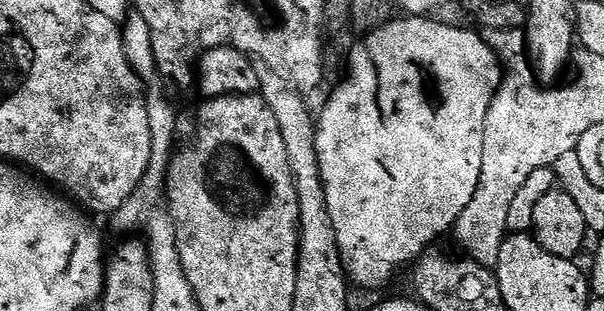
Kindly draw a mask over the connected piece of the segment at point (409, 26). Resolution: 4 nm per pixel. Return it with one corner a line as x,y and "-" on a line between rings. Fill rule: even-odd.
407,16
398,20
392,18
377,30
366,33
363,40
351,52
351,73
335,88
335,93
327,100
323,109
318,109
315,137
317,138
317,158
321,162
321,182
325,186
325,202
329,206
329,218
339,247
339,257
343,260
343,270
358,287
374,290
383,288
399,268
406,269
432,247
438,236
452,231
461,218
465,206
477,194
477,182
481,182
481,150
485,134
485,118
489,114
491,99
503,80
503,66
495,57
495,52
487,45
486,39
478,31
458,28
455,24
442,24
439,18

